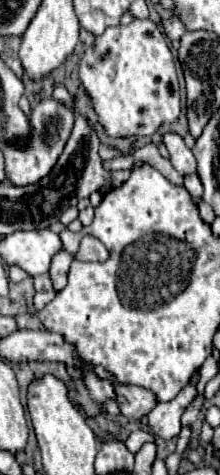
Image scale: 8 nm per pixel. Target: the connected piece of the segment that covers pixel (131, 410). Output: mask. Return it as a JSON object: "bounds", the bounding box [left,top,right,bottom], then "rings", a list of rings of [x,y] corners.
{"bounds":[115,384,155,418],"rings":[[[117,384],[115,386],[115,400],[125,418],[143,418],[153,406],[155,406],[155,396],[141,388],[141,386],[131,386],[131,384]]]}

